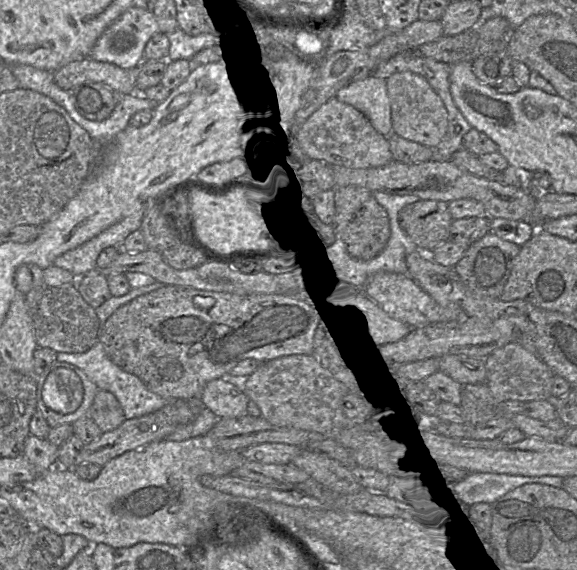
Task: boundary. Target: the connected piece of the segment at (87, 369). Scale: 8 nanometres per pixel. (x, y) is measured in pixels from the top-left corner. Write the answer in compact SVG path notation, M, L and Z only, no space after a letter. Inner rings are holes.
M97 342L95 345L93 345L88 351L83 353L63 353L63 352L57 352L56 354L56 361L58 362L66 362L69 364L72 364L79 369L81 369L85 375L94 383L97 385L97 387L101 390L109 391L111 392L119 401L121 404L121 407L124 411L124 416L126 420L138 418L150 413L153 413L165 405L167 405L172 400L177 399L166 399L160 395L157 395L150 391L145 383L136 375L131 374L122 368L120 368L118 365L116 365L106 354L105 349L101 342Z

